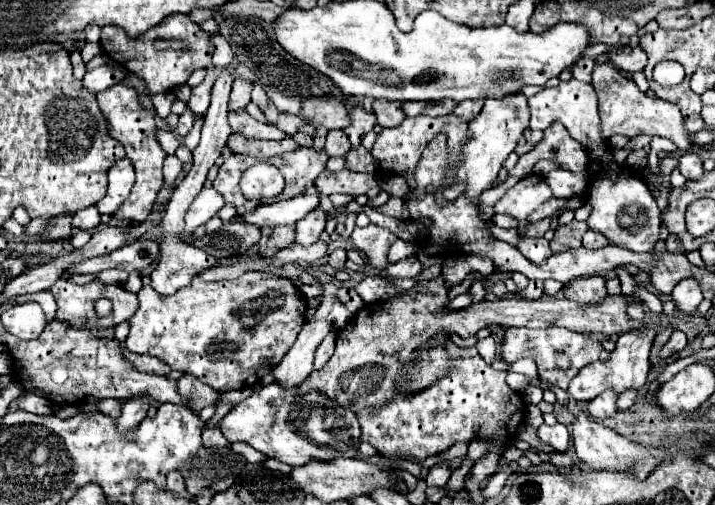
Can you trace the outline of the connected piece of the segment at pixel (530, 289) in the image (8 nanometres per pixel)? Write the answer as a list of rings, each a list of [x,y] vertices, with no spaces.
[[[531,280],[531,282],[529,282],[529,286],[527,286],[525,290],[521,290],[521,292],[519,292],[519,296],[527,298],[527,300],[537,300],[537,298],[541,298],[541,282]]]

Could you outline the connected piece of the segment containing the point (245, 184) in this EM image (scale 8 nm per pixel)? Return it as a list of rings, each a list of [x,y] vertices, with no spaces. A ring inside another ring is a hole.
[[[255,164],[241,178],[241,190],[247,198],[267,200],[281,194],[284,178],[281,172],[271,164]]]

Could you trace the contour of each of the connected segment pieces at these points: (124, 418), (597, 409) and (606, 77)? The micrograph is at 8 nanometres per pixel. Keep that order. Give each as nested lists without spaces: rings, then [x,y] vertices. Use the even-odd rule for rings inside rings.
[[[139,396],[139,398],[131,398],[123,404],[123,414],[117,418],[117,428],[119,432],[127,432],[133,430],[145,416],[147,416],[147,408],[149,408],[149,400]]]
[[[603,392],[599,394],[595,400],[589,402],[589,414],[593,418],[611,418],[617,414],[617,408],[615,408],[615,402],[617,402],[617,394],[613,392]]]
[[[611,62],[605,64],[595,64],[593,70],[593,80],[591,80],[597,96],[599,96],[599,112],[603,120],[603,136],[609,140],[613,134],[623,134],[623,136],[637,136],[637,134],[651,134],[651,136],[665,136],[677,144],[681,152],[697,152],[699,146],[693,146],[689,142],[689,132],[683,126],[681,112],[675,104],[669,104],[657,96],[649,98],[645,96],[637,84],[623,76]]]

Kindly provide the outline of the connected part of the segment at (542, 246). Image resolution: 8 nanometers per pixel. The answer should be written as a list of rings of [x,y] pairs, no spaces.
[[[521,238],[517,248],[531,264],[545,264],[551,256],[551,248],[545,238]]]

